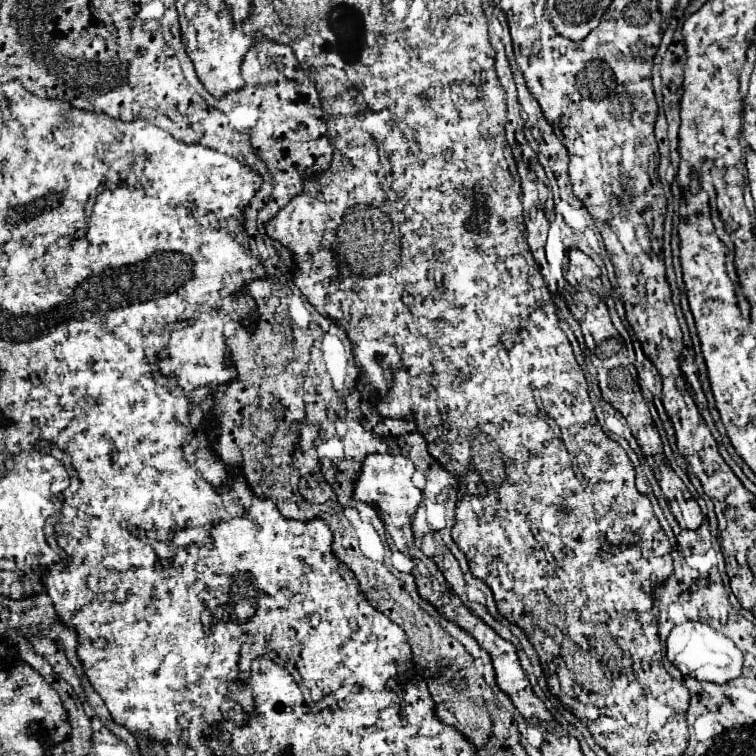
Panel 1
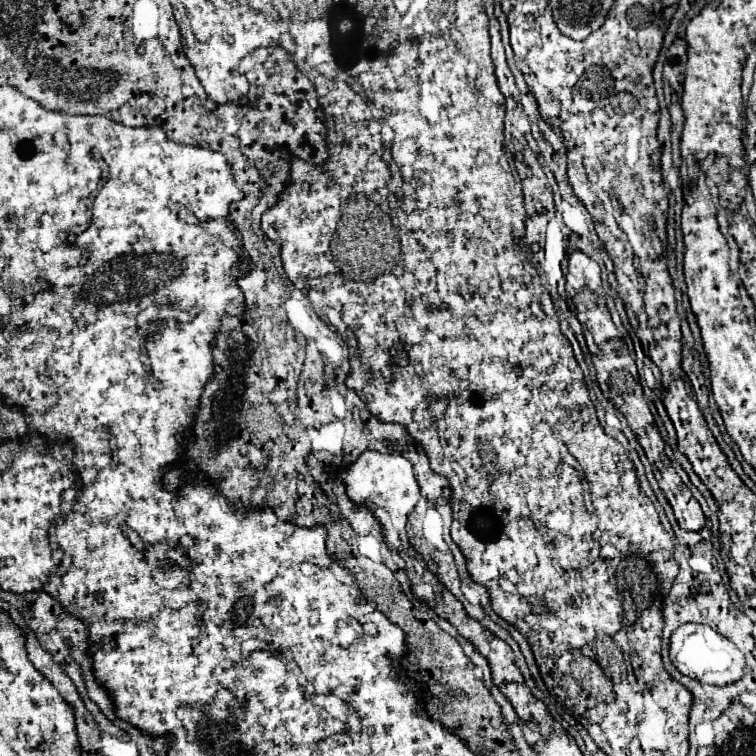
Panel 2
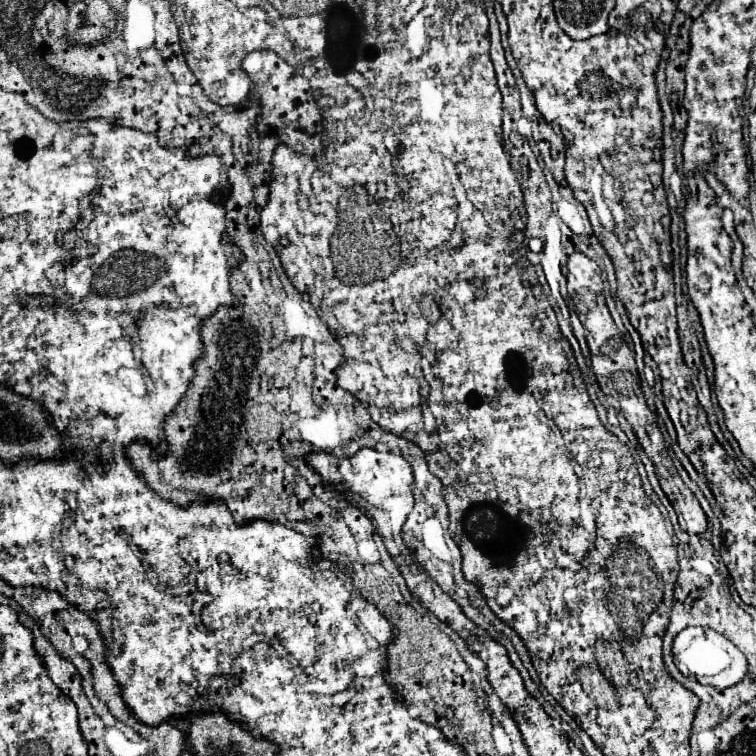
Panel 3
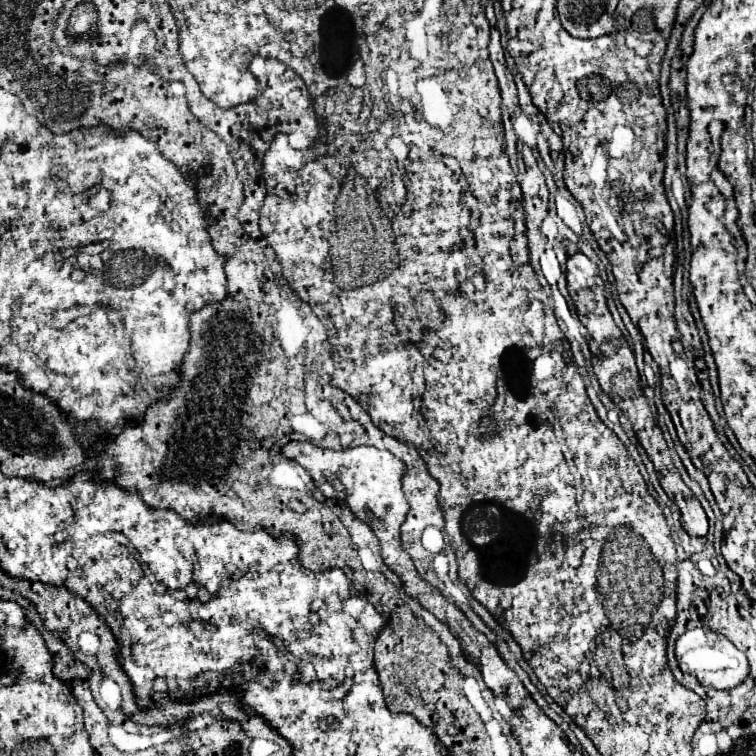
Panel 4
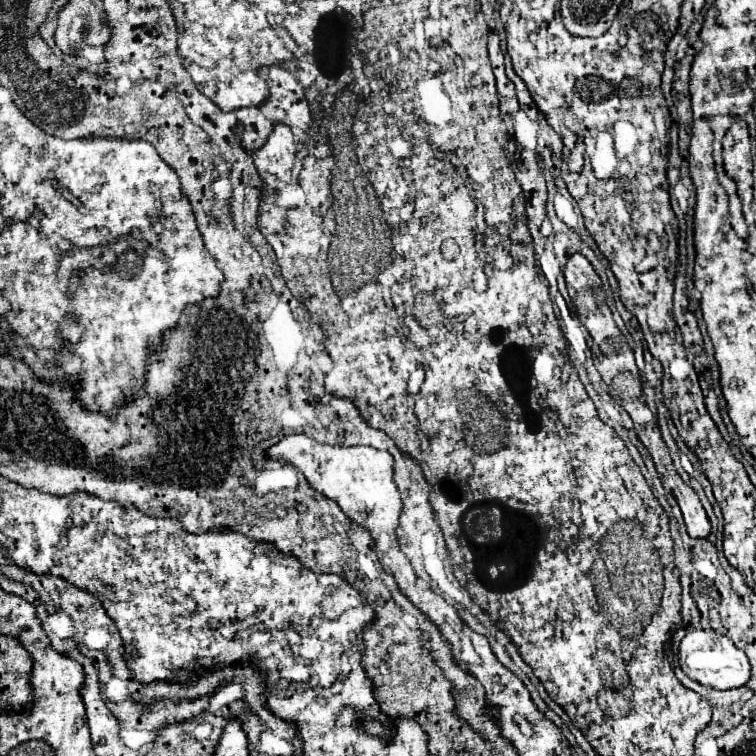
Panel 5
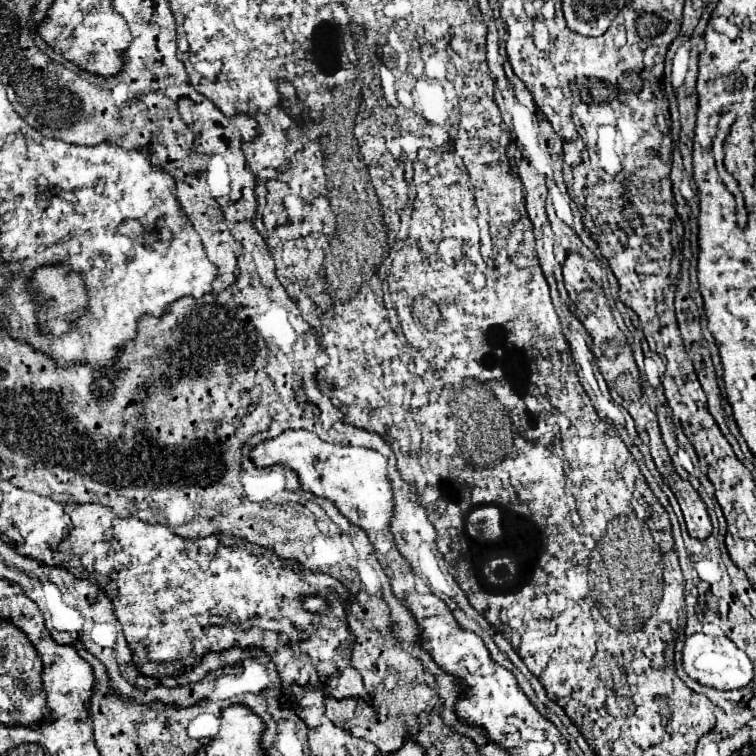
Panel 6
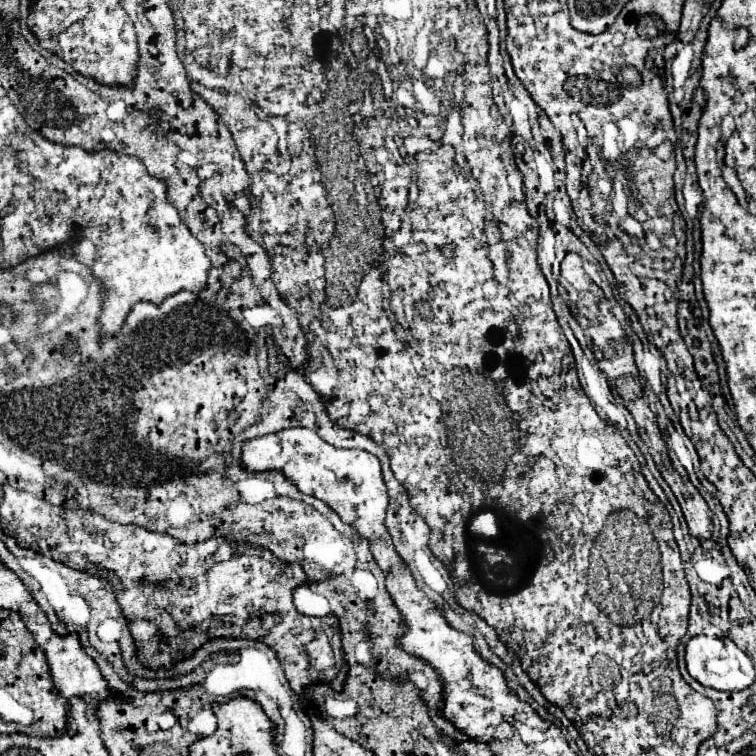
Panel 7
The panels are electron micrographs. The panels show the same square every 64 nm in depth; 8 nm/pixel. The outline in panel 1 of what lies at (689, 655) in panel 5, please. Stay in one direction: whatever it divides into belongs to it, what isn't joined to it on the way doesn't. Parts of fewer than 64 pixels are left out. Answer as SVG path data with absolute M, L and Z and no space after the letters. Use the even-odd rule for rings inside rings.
M684 622L674 626L666 644L668 644L668 660L684 676L692 676L702 682L726 684L742 674L742 662L744 662L742 652L730 638L726 638L722 632L710 628L704 622Z

